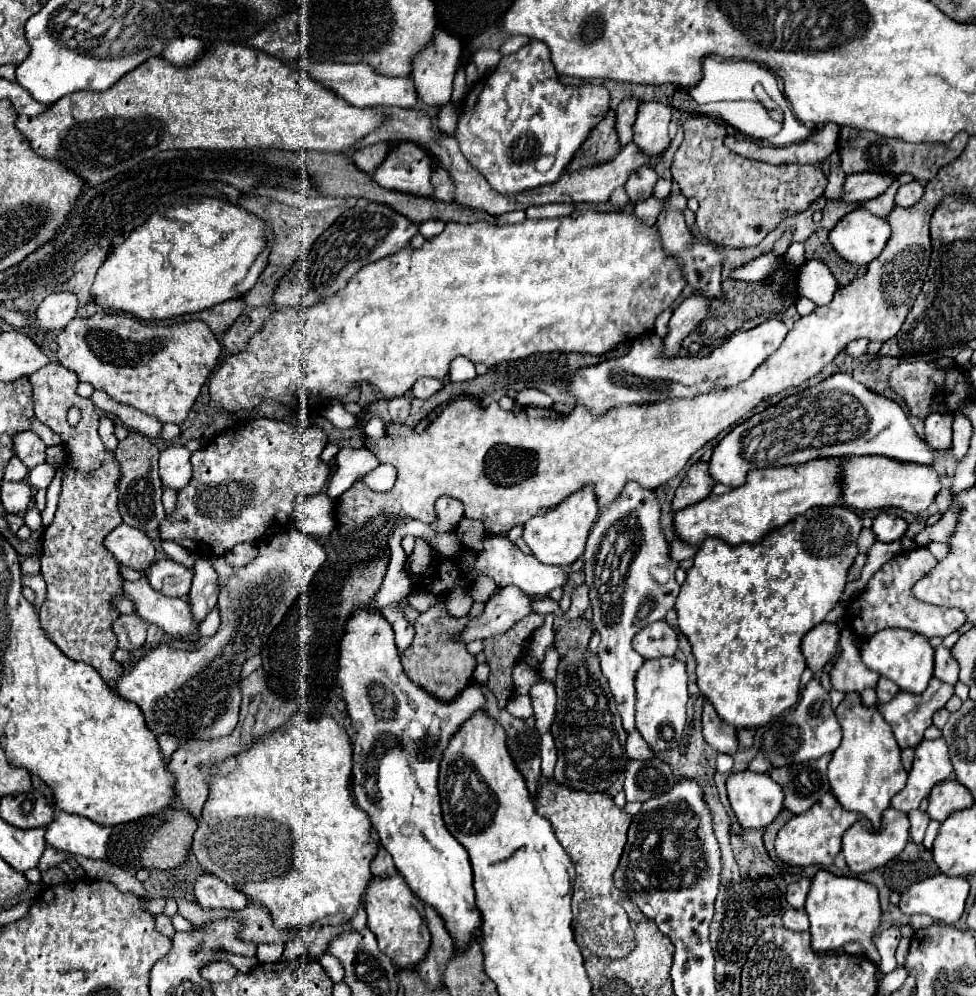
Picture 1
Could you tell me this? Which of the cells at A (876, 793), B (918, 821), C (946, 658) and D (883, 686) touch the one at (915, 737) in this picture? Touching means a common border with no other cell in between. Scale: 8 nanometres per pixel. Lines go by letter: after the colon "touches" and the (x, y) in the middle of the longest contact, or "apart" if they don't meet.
A: touches (889, 726)
B: apart
C: touches (944, 681)
D: touches (890, 700)

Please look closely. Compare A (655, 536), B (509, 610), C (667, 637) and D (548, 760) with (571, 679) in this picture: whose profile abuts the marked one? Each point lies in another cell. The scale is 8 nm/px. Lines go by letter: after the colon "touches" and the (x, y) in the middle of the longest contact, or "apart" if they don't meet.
A: touches (611, 694)
B: apart
C: apart
D: touches (556, 752)

